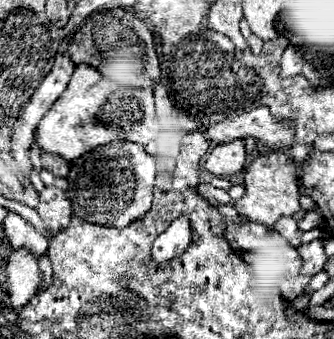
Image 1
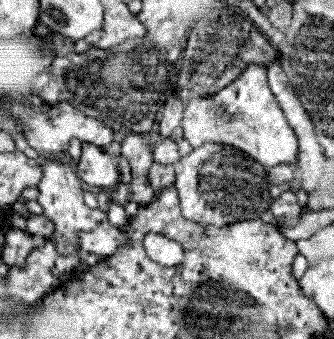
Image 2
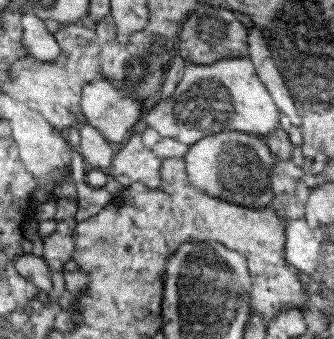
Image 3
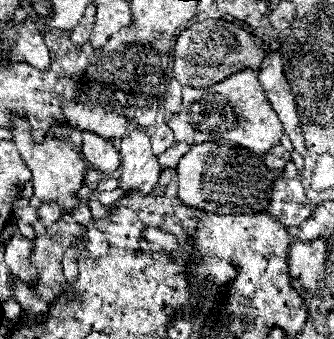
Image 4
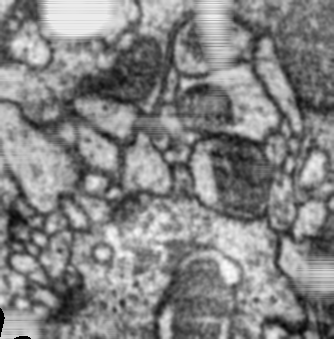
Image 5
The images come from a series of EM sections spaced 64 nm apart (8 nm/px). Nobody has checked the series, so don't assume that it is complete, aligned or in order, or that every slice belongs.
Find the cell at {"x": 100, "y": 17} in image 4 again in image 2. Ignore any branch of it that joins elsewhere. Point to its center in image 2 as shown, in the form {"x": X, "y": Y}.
{"x": 119, "y": 25}

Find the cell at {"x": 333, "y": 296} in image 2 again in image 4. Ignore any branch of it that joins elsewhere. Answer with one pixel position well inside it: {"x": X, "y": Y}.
{"x": 307, "y": 261}

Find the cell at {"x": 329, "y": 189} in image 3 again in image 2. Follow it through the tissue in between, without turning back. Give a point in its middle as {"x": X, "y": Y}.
{"x": 325, "y": 243}

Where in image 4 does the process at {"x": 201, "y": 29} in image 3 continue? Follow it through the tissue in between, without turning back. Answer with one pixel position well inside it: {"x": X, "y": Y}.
{"x": 213, "y": 49}

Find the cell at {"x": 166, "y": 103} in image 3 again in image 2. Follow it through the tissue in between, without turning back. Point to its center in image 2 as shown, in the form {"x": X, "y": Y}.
{"x": 246, "y": 117}

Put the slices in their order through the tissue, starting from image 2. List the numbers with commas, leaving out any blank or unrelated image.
2, 1, 4, 5, 3

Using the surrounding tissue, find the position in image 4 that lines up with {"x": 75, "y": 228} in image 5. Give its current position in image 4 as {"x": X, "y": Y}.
{"x": 75, "y": 213}

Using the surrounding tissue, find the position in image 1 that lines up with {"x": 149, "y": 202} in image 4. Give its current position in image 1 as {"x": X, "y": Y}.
{"x": 177, "y": 198}

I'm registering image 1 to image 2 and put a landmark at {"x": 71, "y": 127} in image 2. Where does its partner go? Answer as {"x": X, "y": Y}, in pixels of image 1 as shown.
{"x": 253, "y": 129}

